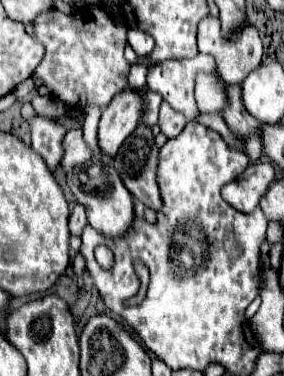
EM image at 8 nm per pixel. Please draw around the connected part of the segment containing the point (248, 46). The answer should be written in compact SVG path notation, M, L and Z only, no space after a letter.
M206 16L198 26L198 50L216 58L220 76L228 84L242 84L242 80L254 68L258 68L258 64L262 62L262 40L258 36L258 28L254 24L250 24L250 22L244 24L242 28L238 28L238 30L230 32L230 36L222 36L220 20L214 18L214 16Z

